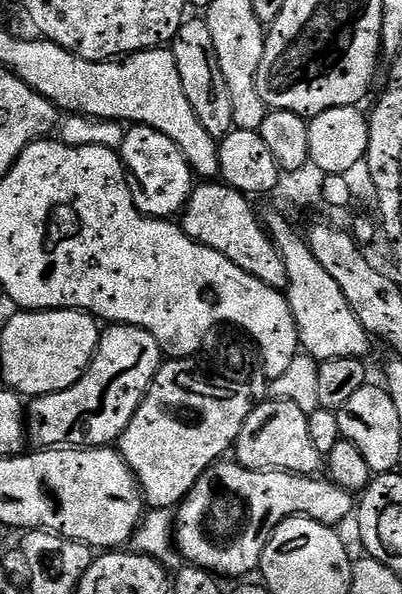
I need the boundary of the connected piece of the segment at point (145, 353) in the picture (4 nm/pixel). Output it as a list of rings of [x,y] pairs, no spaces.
[[[108,326],[99,336],[99,348],[87,372],[72,387],[30,400],[25,411],[30,442],[39,449],[94,449],[118,444],[164,362],[163,346],[153,333],[140,327]]]

